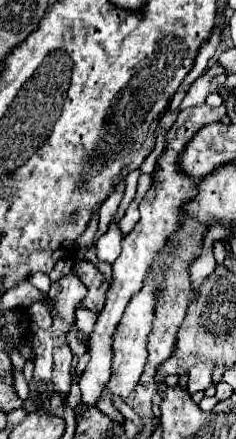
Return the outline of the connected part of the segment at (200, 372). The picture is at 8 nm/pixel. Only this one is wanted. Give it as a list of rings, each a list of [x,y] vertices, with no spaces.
[[[200,361],[200,363],[196,363],[190,371],[188,371],[188,377],[190,377],[190,381],[188,381],[188,391],[190,393],[196,393],[198,389],[206,389],[206,387],[210,387],[212,385],[212,371],[214,371],[214,367],[216,367],[216,363],[212,363],[212,361]]]

